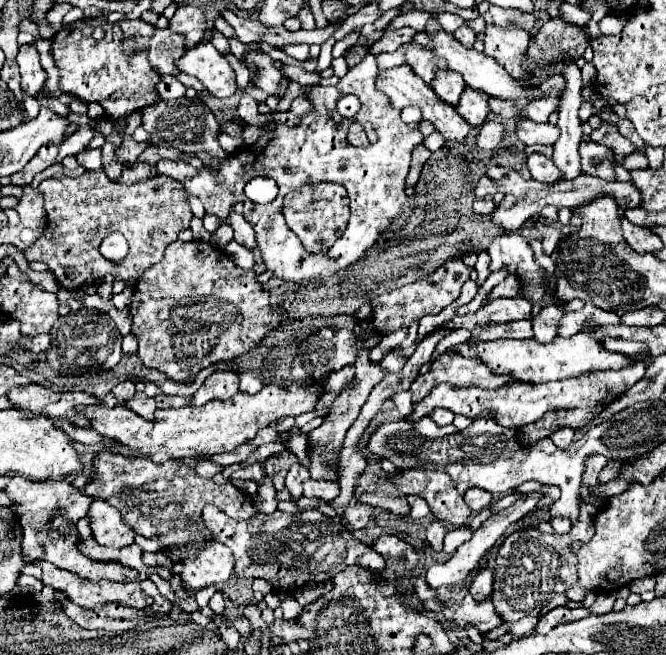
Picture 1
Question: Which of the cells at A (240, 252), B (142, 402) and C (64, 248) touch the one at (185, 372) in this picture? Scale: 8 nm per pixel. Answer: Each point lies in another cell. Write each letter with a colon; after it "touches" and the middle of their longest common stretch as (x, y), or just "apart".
A: touches (234, 262)
B: apart
C: touches (157, 262)

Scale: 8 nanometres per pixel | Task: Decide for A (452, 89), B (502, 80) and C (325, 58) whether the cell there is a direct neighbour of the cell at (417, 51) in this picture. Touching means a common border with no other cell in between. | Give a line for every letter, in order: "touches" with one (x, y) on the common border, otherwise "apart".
A: touches (437, 73)
B: touches (442, 58)
C: apart

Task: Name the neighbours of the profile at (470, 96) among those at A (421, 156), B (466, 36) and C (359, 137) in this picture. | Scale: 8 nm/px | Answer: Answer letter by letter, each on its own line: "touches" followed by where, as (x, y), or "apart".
A: apart
B: apart
C: apart

